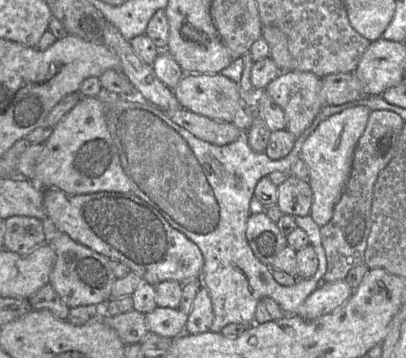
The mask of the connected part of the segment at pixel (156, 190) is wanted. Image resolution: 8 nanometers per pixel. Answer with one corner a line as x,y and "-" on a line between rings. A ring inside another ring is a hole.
136,90
130,95
102,91
96,97
106,103
107,127
117,147
123,171
129,179
131,193
156,209
173,228
195,243
203,255
201,283
209,291
214,312
210,331
221,333
229,324
259,324
255,323
256,307
265,297
276,301
286,315
297,315
302,303
318,288
327,271
321,227
310,215
293,216
297,227
308,235
309,244
318,257
318,268
313,276
297,279
292,286
282,286
274,279
271,267
254,255
247,241
250,201
261,178
275,171
290,171
292,164
300,157
304,141
322,120
362,104
351,101
323,106
311,126
296,137
290,153
282,159
272,160
265,152
258,153
251,149
247,131
241,131
236,141
223,146
195,137
174,123
162,110
144,100
-
237,177
242,180
242,187
236,186

